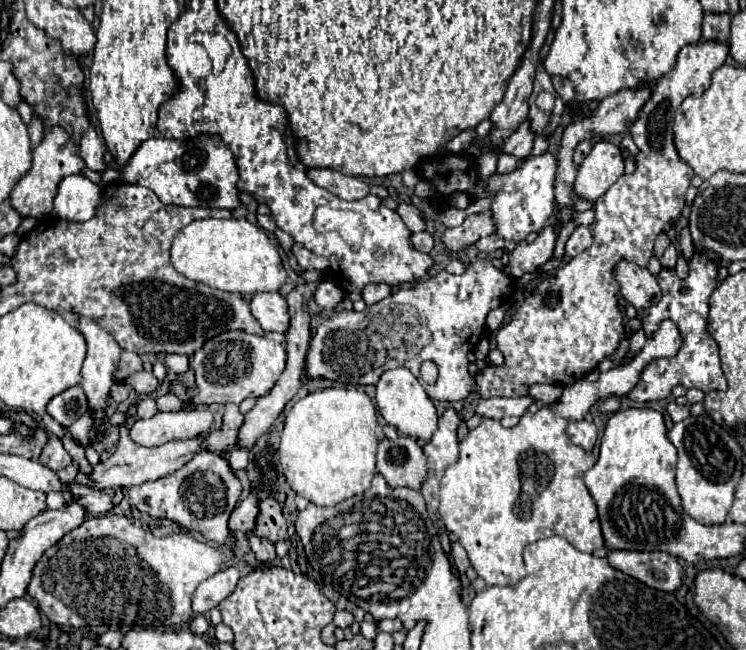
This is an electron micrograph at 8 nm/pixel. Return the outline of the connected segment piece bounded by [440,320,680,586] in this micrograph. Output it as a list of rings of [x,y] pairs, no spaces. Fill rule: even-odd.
[[[664,320],[660,330],[650,340],[646,340],[646,346],[640,350],[638,356],[634,356],[630,364],[602,372],[596,382],[580,380],[572,386],[566,386],[564,394],[554,404],[542,406],[536,414],[532,412],[524,414],[514,428],[504,428],[498,420],[488,418],[478,428],[470,430],[468,436],[460,442],[458,462],[444,472],[444,480],[440,488],[440,516],[446,528],[458,536],[460,544],[468,552],[472,568],[478,572],[478,576],[486,580],[488,586],[516,584],[526,576],[526,568],[522,568],[522,550],[530,542],[548,536],[562,536],[580,552],[594,552],[596,548],[604,546],[596,502],[582,480],[584,472],[594,466],[596,458],[592,452],[586,452],[570,442],[570,438],[566,436],[566,424],[568,420],[574,420],[574,416],[582,416],[584,410],[588,412],[590,406],[596,404],[596,400],[604,400],[608,396],[622,398],[626,392],[630,392],[636,386],[640,372],[650,360],[672,358],[678,352],[678,348],[680,348],[680,332],[670,320]],[[524,456],[526,456],[526,470],[520,468],[520,464],[524,464]]]

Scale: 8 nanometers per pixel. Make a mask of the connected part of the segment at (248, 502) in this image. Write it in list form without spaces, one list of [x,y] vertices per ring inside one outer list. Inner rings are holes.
[[[250,494],[246,500],[242,500],[242,502],[234,508],[234,512],[232,512],[230,520],[228,520],[230,532],[244,532],[244,534],[250,532],[250,530],[254,528],[254,524],[256,524],[256,516],[258,516],[256,496]]]

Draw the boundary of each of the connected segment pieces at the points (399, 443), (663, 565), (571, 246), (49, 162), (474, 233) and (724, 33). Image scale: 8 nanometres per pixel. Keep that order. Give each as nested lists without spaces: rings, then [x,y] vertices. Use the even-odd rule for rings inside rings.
[[[400,436],[396,440],[384,438],[378,444],[376,472],[384,476],[390,488],[404,486],[420,490],[428,474],[426,454],[418,440],[412,436]]]
[[[612,550],[606,560],[612,568],[662,592],[674,592],[682,584],[682,566],[666,552]]]
[[[576,226],[576,230],[570,234],[570,238],[568,238],[568,242],[566,242],[564,256],[574,258],[574,256],[578,256],[580,252],[584,252],[592,242],[594,242],[594,236],[592,236],[590,226]]]
[[[52,128],[42,144],[34,150],[34,160],[32,160],[32,168],[22,176],[22,180],[16,184],[16,188],[12,190],[10,194],[10,204],[12,208],[22,216],[22,218],[36,218],[36,220],[42,220],[42,218],[48,218],[50,212],[52,212],[52,200],[56,196],[56,190],[58,190],[58,182],[64,178],[64,176],[70,176],[70,174],[84,174],[86,178],[90,178],[94,184],[98,184],[102,180],[102,174],[98,172],[90,172],[86,168],[86,164],[82,162],[82,158],[78,156],[78,148],[74,146],[74,142],[70,140],[70,136],[60,128]]]
[[[486,210],[482,214],[466,216],[466,220],[456,228],[448,228],[442,240],[448,250],[460,252],[466,246],[474,244],[480,236],[490,236],[494,232],[496,232],[496,222],[492,220],[492,210]]]
[[[704,14],[704,22],[702,22],[702,38],[704,40],[720,40],[726,42],[728,40],[728,32],[730,32],[730,14]]]

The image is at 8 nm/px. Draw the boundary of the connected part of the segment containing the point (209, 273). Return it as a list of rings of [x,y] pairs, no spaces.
[[[194,220],[176,234],[170,252],[172,264],[180,274],[224,292],[278,292],[288,276],[282,266],[278,246],[260,226],[248,220]]]

